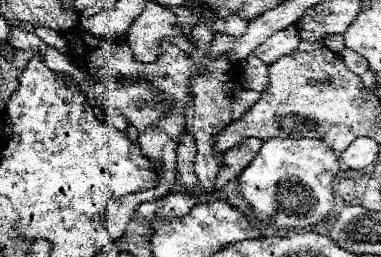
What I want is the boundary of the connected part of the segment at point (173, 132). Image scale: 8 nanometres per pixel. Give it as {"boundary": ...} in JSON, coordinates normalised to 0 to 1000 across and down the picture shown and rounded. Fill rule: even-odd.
{"boundary":[[[184,109],[184,117],[163,125],[163,140],[178,163],[178,226],[194,233],[194,249],[247,311],[247,327],[205,319],[199,304],[189,304],[184,288],[168,288],[168,280],[147,280],[147,296],[178,327],[194,327],[226,374],[231,405],[252,436],[304,420],[336,467],[336,482],[362,506],[367,584],[394,623],[394,638],[404,638],[409,677],[415,677],[415,716],[404,732],[388,732],[378,747],[352,747],[352,755],[315,770],[310,825],[278,840],[283,895],[289,895],[294,926],[304,934],[325,911],[331,872],[346,856],[362,794],[388,786],[388,778],[415,778],[457,739],[457,724],[462,724],[462,591],[467,591],[478,521],[488,521],[488,428],[493,428],[493,405],[504,381],[499,311],[514,288],[535,296],[535,280],[546,280],[546,272],[535,265],[535,249],[514,249],[509,233],[499,233],[493,210],[483,210],[478,195],[467,195],[462,179],[451,179],[441,163],[425,171],[425,218],[409,241],[378,249],[378,241],[352,233],[346,195],[331,163],[304,171],[304,187],[294,187],[294,171],[289,171],[289,187],[283,187],[278,148],[231,132],[215,109]]]}

